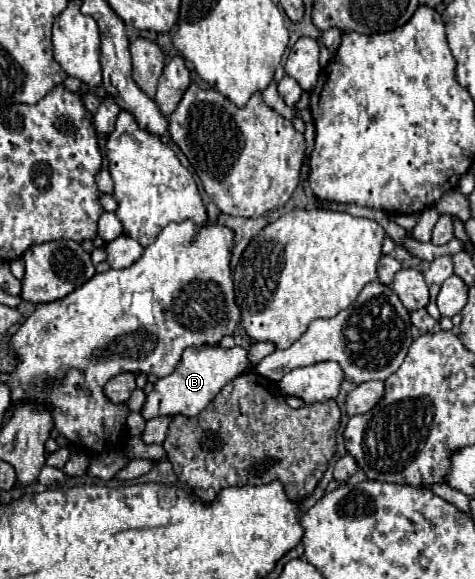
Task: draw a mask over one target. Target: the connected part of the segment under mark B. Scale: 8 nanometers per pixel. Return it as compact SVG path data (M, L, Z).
M220 345L216 347L188 347L182 355L182 363L176 367L174 373L168 377L162 377L154 383L154 389L146 397L146 405L142 409L144 419L152 419L156 415L198 415L218 393L220 389L230 383L234 377L242 375L248 367L252 367L248 359L248 349L244 347L232 347L224 349Z

